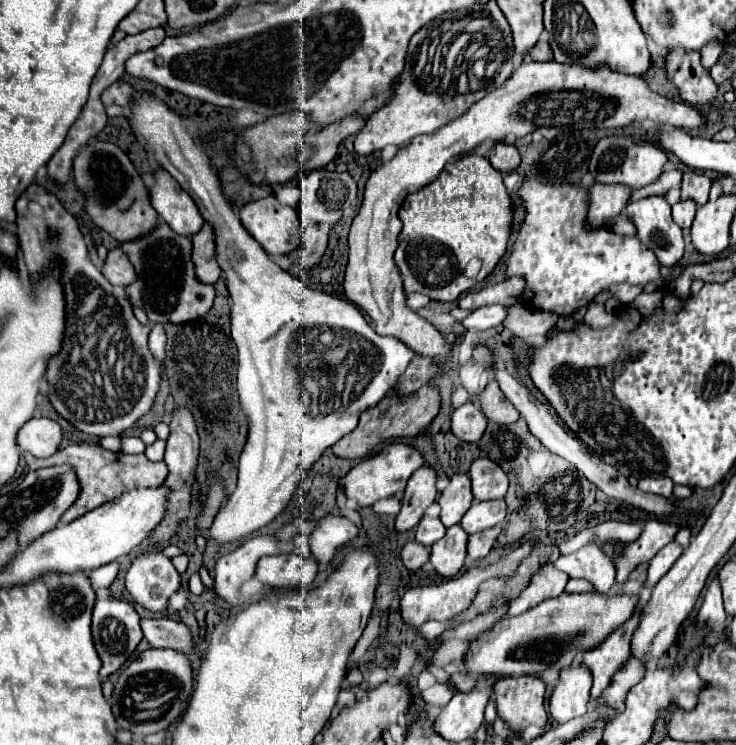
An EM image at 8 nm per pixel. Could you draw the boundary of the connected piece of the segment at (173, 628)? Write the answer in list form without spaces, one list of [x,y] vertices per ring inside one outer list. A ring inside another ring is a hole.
[[[142,618],[142,632],[152,648],[172,648],[190,654],[196,646],[194,638],[190,638],[190,632],[184,630],[184,624],[170,618],[166,620]]]

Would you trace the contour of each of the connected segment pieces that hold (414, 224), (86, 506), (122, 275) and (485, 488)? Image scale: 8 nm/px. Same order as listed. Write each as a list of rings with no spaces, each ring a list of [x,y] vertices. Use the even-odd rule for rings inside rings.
[[[498,142],[492,148],[492,152],[488,154],[488,160],[478,154],[462,156],[458,162],[448,164],[432,184],[428,184],[426,188],[418,190],[414,194],[408,194],[406,200],[402,202],[402,206],[398,210],[398,216],[402,220],[402,232],[398,236],[398,248],[394,254],[394,262],[404,280],[406,294],[420,292],[436,302],[454,302],[462,292],[466,292],[468,288],[472,288],[474,284],[484,280],[494,270],[494,266],[500,262],[500,258],[504,256],[510,234],[512,234],[514,210],[512,210],[512,198],[502,182],[500,172],[516,170],[520,164],[520,154],[518,154],[516,146]],[[474,256],[478,256],[482,260],[482,268],[476,278],[466,278],[464,268]]]
[[[72,444],[44,460],[30,456],[30,454],[24,454],[24,458],[26,458],[26,464],[30,470],[38,470],[38,468],[46,468],[46,466],[60,466],[60,464],[70,464],[72,468],[76,468],[76,476],[80,480],[80,496],[62,514],[64,524],[80,518],[82,514],[106,504],[106,502],[116,500],[124,492],[130,492],[136,488],[158,488],[158,486],[162,486],[162,482],[166,480],[166,474],[168,474],[168,468],[164,462],[146,460],[144,454],[128,456],[124,452],[108,452],[108,450],[102,450],[98,444]]]
[[[120,248],[108,252],[100,270],[106,276],[106,280],[114,286],[128,286],[130,282],[134,282],[134,268]]]
[[[478,458],[472,462],[470,480],[472,480],[474,500],[478,502],[502,498],[508,490],[508,476],[490,458]]]

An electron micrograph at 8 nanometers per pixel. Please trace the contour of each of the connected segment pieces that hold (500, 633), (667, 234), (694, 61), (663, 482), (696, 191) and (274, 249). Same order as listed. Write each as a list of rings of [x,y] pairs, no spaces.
[[[600,592],[568,594],[554,600],[544,600],[538,608],[522,612],[522,616],[512,616],[498,622],[492,630],[486,630],[480,638],[472,640],[468,652],[464,654],[464,666],[468,674],[478,676],[524,676],[542,674],[548,668],[562,670],[572,664],[572,660],[590,648],[596,648],[614,628],[622,626],[642,610],[642,600],[636,594],[614,594],[606,596]]]
[[[648,196],[626,206],[626,216],[636,226],[636,236],[650,248],[662,266],[672,268],[684,254],[680,226],[674,224],[668,202],[662,196]]]
[[[676,48],[676,50],[672,50],[668,54],[666,62],[668,62],[668,78],[678,86],[680,96],[686,102],[690,102],[690,104],[696,106],[696,104],[706,104],[706,102],[710,102],[716,96],[718,86],[710,78],[710,72],[700,66],[700,54],[698,52],[684,52],[682,48]]]
[[[642,478],[638,482],[638,488],[642,492],[660,494],[660,496],[666,496],[666,498],[672,498],[672,486],[674,486],[674,482],[670,478]]]
[[[686,172],[682,178],[682,200],[694,200],[698,206],[708,202],[708,192],[710,192],[710,178],[706,178],[702,172]]]
[[[264,196],[260,200],[252,200],[246,206],[240,208],[240,222],[252,234],[252,238],[268,252],[274,256],[284,256],[300,248],[302,244],[302,224],[300,224],[300,214],[296,208],[280,204],[276,196]]]

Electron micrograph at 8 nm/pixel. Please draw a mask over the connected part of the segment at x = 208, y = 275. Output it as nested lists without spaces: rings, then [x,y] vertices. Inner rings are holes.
[[[208,222],[202,226],[198,234],[192,236],[192,244],[194,244],[192,260],[196,266],[198,280],[206,284],[214,284],[220,278],[222,270],[218,268],[218,262],[214,256],[214,230],[210,228]]]

